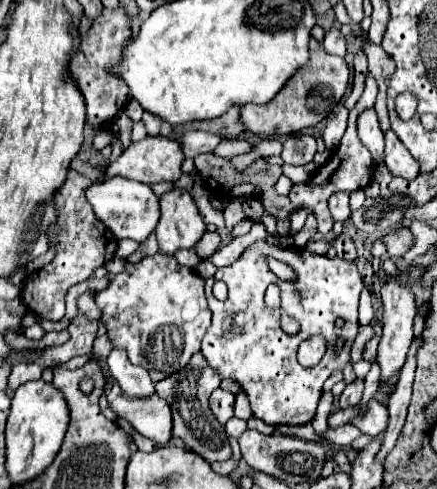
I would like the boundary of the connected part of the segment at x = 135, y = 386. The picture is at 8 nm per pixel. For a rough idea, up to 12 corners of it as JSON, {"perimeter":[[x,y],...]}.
{"perimeter":[[112,349],[108,367],[130,397],[154,393],[146,369],[132,365],[126,351]]}

